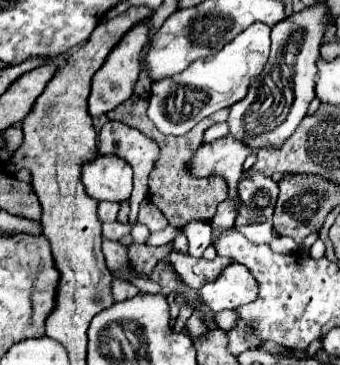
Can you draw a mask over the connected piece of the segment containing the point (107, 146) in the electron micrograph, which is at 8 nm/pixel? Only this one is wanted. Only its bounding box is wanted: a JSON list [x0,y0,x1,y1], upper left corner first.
[100,121,158,223]

